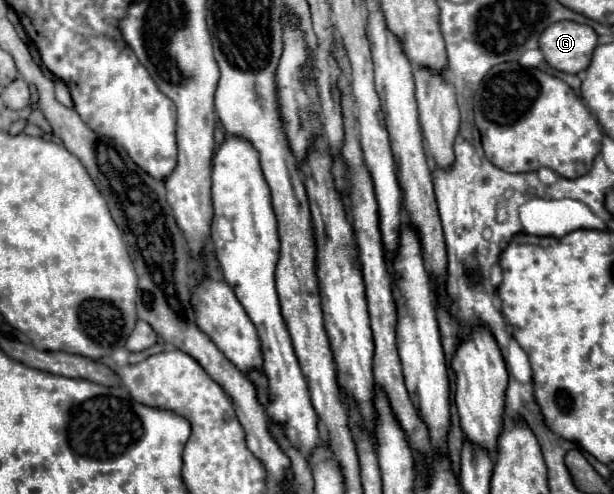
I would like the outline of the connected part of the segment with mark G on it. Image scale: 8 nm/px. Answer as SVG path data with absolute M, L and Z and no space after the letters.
M561 20L551 24L539 38L545 62L561 72L577 74L589 66L597 46L597 34L587 24Z

